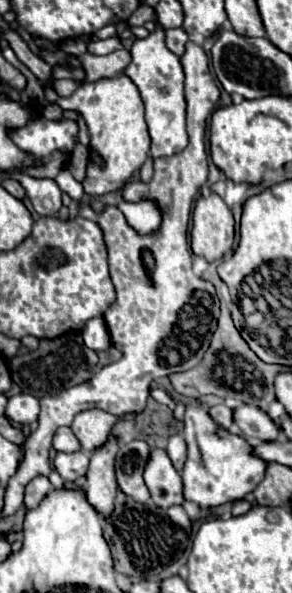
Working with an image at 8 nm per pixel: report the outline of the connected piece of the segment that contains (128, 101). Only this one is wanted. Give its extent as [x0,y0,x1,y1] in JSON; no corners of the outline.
[45,74,149,196]

